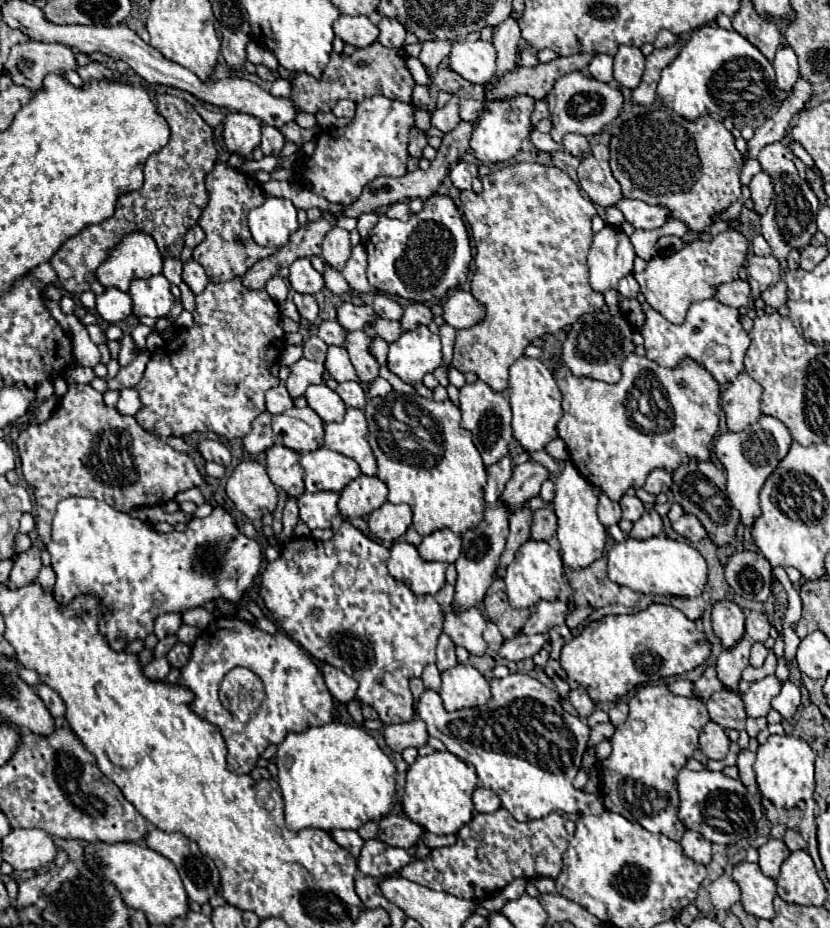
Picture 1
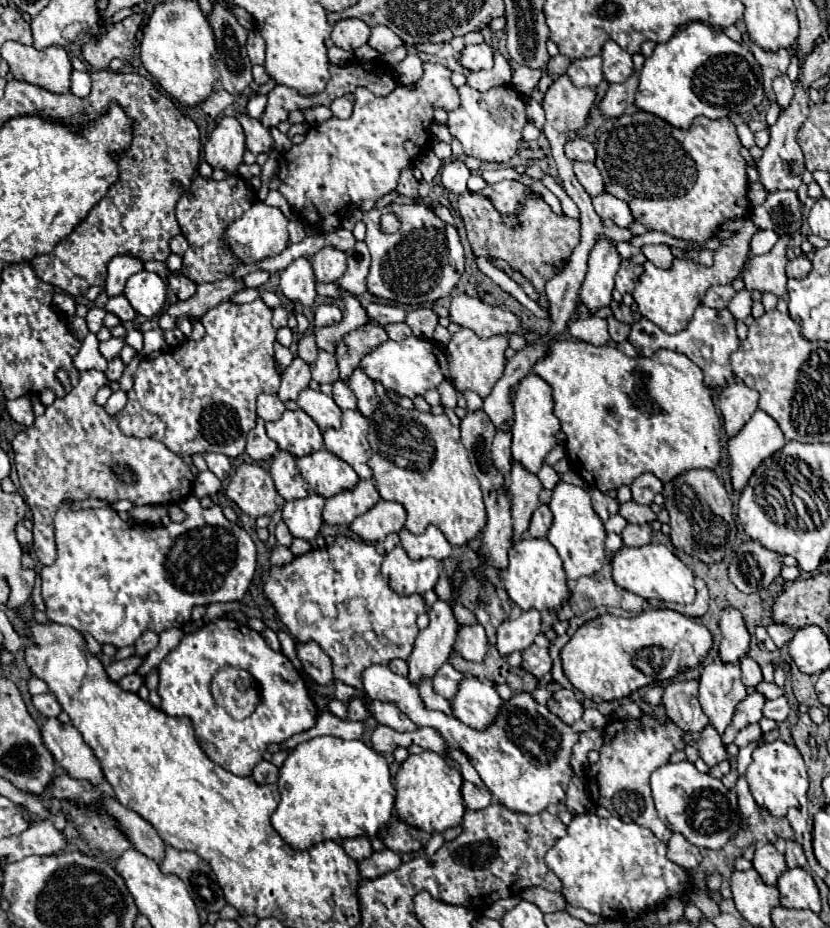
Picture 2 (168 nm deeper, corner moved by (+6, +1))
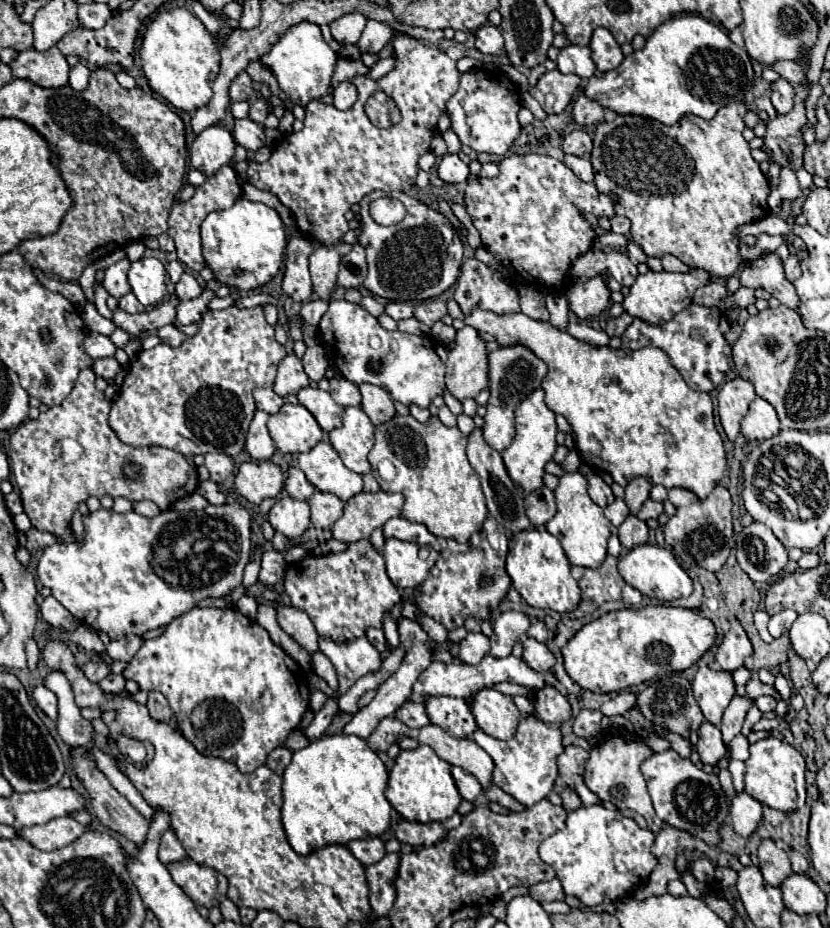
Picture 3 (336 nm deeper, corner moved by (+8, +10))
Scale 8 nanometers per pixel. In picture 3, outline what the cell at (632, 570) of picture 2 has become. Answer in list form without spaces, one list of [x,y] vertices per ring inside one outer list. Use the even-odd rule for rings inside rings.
[[[639,544],[619,556],[619,574],[627,584],[637,588],[641,594],[653,596],[657,600],[675,600],[689,596],[693,592],[693,580],[679,566],[673,552],[653,544]]]

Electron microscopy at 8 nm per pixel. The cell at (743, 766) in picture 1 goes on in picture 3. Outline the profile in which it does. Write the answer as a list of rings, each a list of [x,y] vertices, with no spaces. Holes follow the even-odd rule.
[[[735,792],[731,798],[731,824],[739,836],[749,836],[761,822],[761,802],[747,792]]]

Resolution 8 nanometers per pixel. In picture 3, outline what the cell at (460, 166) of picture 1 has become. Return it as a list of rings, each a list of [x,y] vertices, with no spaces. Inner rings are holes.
[[[443,154],[437,172],[439,178],[447,184],[461,184],[469,176],[469,166],[457,154]]]

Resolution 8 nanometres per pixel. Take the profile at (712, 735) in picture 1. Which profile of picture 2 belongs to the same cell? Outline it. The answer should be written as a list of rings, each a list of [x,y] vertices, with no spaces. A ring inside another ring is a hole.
[[[707,725],[707,727],[699,733],[697,751],[699,751],[699,757],[701,757],[709,767],[715,767],[717,763],[721,763],[721,761],[727,759],[725,745],[723,745],[719,733],[717,733],[711,725]]]

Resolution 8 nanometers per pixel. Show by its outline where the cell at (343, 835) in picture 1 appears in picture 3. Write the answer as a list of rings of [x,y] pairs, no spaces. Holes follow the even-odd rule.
[[[369,838],[369,840],[353,840],[347,844],[347,848],[353,852],[353,856],[361,864],[375,864],[385,856],[383,842],[379,838]]]

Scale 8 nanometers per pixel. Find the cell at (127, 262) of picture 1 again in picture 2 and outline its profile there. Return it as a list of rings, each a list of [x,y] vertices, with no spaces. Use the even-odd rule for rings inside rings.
[[[117,255],[109,263],[109,273],[107,273],[107,279],[105,279],[105,293],[109,297],[123,295],[127,279],[133,273],[139,273],[139,271],[143,271],[143,263],[139,259],[131,257],[131,255],[123,255],[123,257]]]

